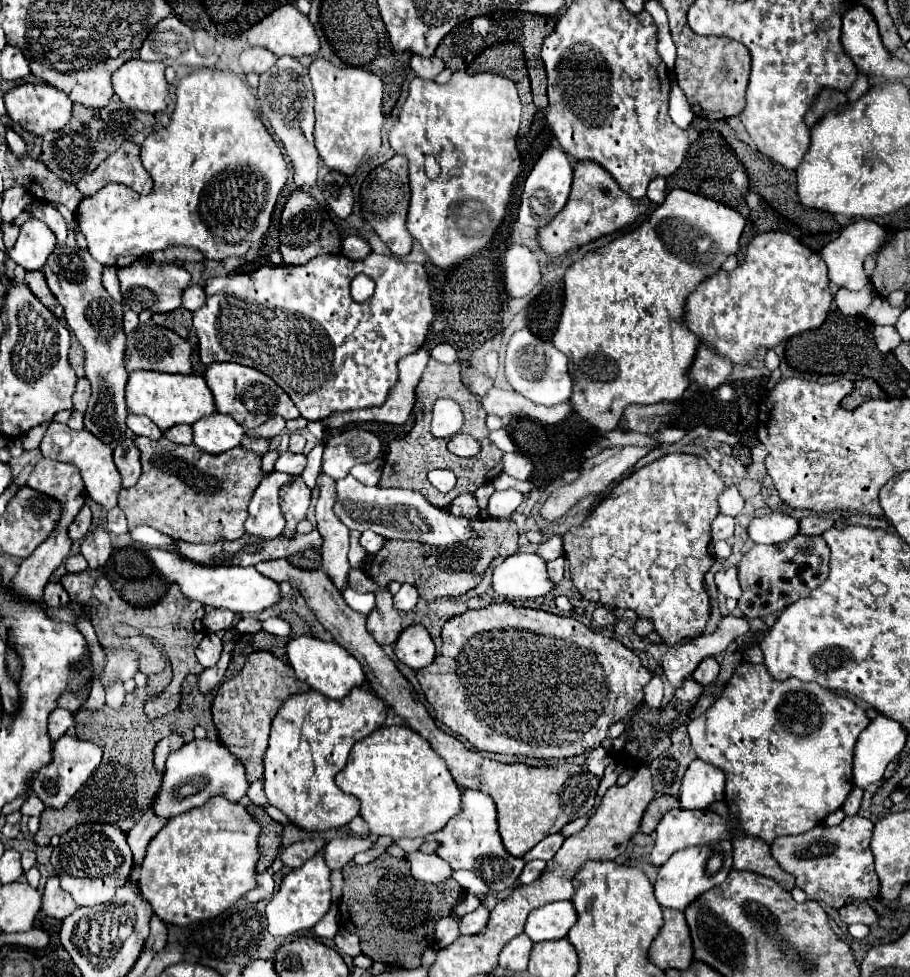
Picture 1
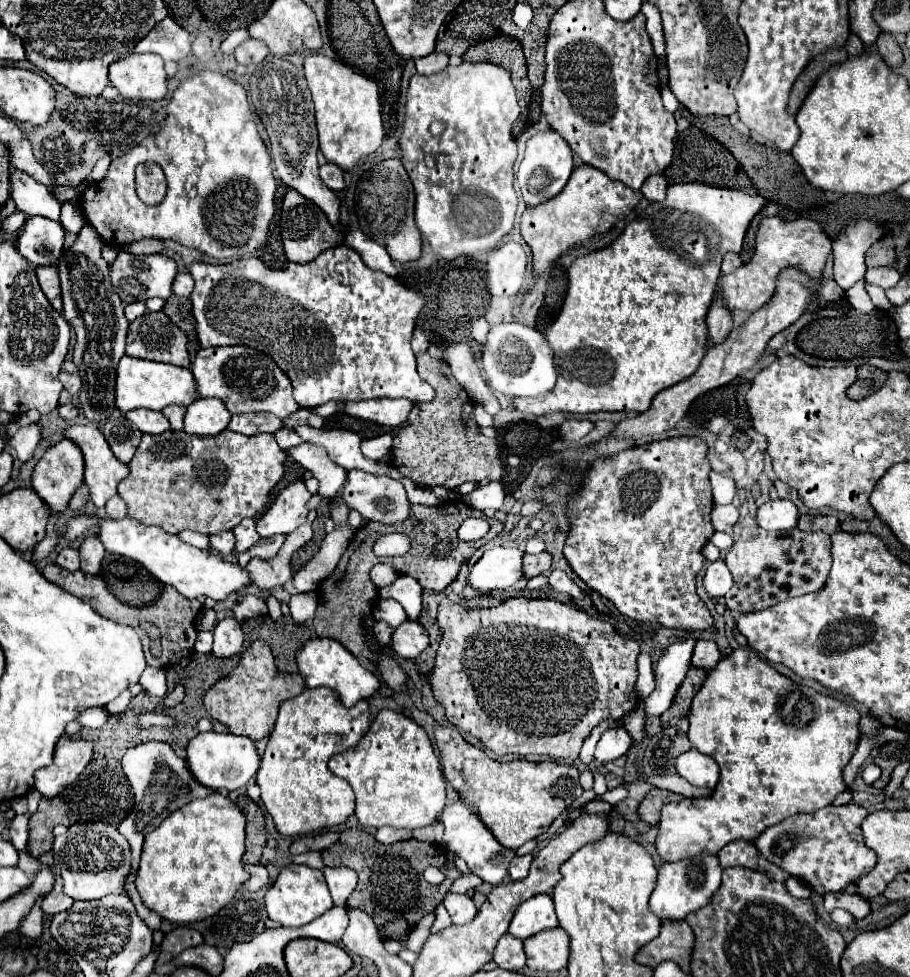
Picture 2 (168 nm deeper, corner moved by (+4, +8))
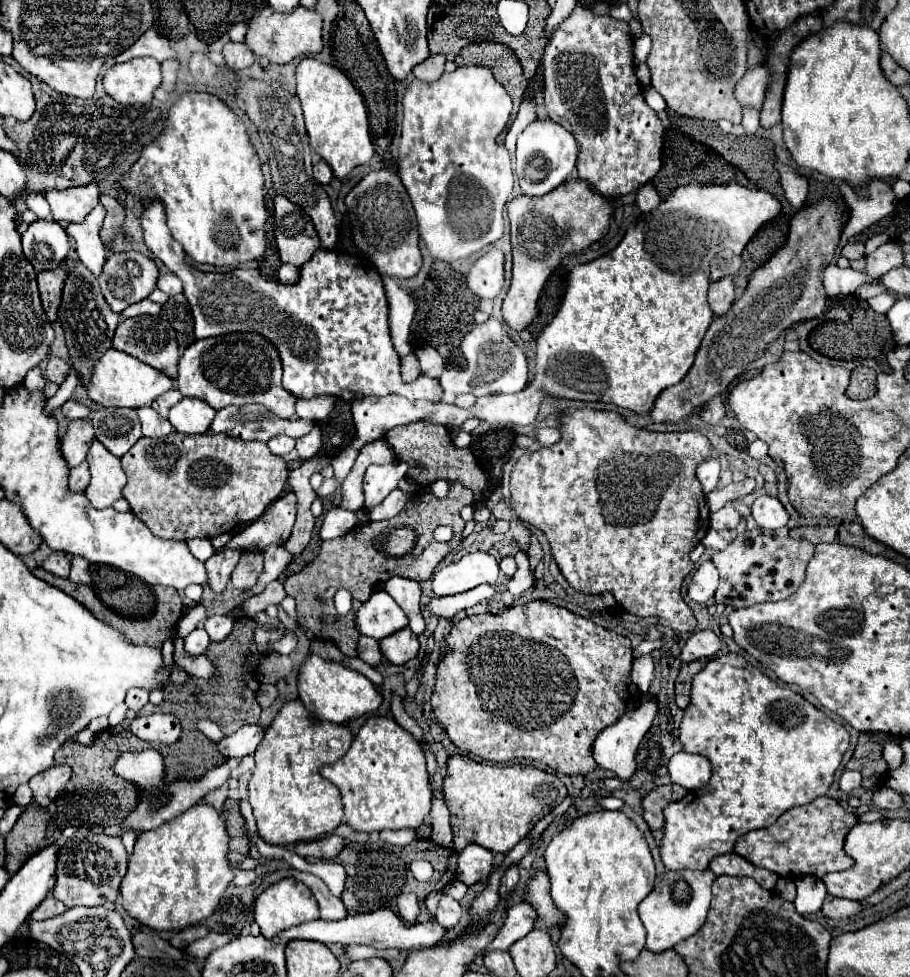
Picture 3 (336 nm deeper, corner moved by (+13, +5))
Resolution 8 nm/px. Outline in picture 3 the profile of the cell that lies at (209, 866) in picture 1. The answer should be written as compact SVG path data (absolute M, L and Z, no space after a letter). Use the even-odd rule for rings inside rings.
M198 803L176 819L162 823L158 829L140 833L134 845L134 853L128 861L128 873L120 885L122 907L132 919L156 931L180 931L208 919L220 903L226 887L234 879L234 871L230 869L226 859L228 841L230 835L226 831L222 813L208 803Z

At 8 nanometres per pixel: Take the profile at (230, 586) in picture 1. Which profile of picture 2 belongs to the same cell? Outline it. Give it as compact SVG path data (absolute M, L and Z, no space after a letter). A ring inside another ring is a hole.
M83 512L83 514L69 518L69 522L63 530L63 536L65 536L65 540L75 542L75 540L83 538L85 530L89 530L89 528L97 528L97 536L109 554L117 554L117 556L139 562L141 566L147 568L147 572L151 576L155 576L163 584L175 586L177 592L183 594L185 598L205 596L205 598L213 598L213 600L225 600L229 594L241 592L243 588L247 588L251 584L245 568L223 560L215 552L205 552L195 546L189 546L181 538L167 534L159 526L147 526L129 516L125 516L121 520L113 520L113 518L89 516Z

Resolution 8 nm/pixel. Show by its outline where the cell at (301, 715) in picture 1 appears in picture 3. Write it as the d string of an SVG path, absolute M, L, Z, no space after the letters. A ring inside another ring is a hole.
M300 699L282 705L254 753L256 769L248 785L248 799L266 843L314 841L342 823L342 795L334 783L320 775L320 767L338 761L350 749L352 739L346 723L314 721Z

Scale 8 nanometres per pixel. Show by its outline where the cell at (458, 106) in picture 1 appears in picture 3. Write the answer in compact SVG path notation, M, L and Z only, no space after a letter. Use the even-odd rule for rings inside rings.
M470 65L470 67L458 67L452 73L444 73L438 81L434 83L426 83L426 81L418 81L414 79L412 83L408 83L406 93L404 93L404 121L402 121L402 139L400 139L400 147L398 147L398 173L400 179L410 195L410 201L414 205L416 211L416 219L418 219L418 233L420 239L424 239L430 255L438 261L446 261L446 263L454 263L458 259L468 259L474 253L480 253L486 245L498 241L504 233L504 205L510 199L512 187L514 187L514 175L510 169L510 155L506 151L506 147L502 143L496 141L496 137L506 129L508 119L510 119L510 111L512 111L512 99L506 93L506 89L494 79L492 71L482 67L482 65Z

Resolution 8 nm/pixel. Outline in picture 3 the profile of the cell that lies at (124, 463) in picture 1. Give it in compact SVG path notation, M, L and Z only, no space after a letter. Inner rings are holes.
M98 409L92 419L96 439L116 457L122 457L140 437L134 409Z

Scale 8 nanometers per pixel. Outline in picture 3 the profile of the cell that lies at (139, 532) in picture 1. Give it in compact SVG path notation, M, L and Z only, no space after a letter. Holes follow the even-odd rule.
M188 539L186 545L188 545L190 553L192 553L194 557L198 557L200 561L206 561L206 559L214 553L214 549L212 549L212 545L210 545L210 539Z

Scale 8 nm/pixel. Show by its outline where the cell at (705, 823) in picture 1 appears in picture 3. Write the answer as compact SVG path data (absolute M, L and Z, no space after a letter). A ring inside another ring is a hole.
M726 653L726 655L710 659L708 665L692 679L690 705L684 709L684 719L682 719L682 725L680 725L680 741L684 745L684 751L698 753L698 755L704 755L704 757L710 759L710 763L712 763L712 779L706 785L706 794L697 796L689 804L690 807L686 807L690 813L682 813L684 799L682 801L674 801L668 807L664 807L664 821L666 823L664 823L664 837L660 841L660 857L662 857L662 863L664 863L666 869L706 869L712 857L722 855L722 853L730 853L734 849L736 839L742 837L744 833L754 831L754 829L762 829L762 827L768 827L768 825L774 825L778 821L778 817L784 811L788 811L790 807L806 805L806 803L810 803L810 801L826 795L828 789L830 789L830 785L832 785L832 781L834 781L834 775L836 775L836 771L838 771L838 767L842 763L842 757L848 751L850 735L848 735L848 731L844 729L842 723L830 719L826 713L822 713L820 709L816 709L814 705L810 705L802 695L794 693L792 689L776 685L770 677L766 677L758 667L754 667L752 663L748 663L742 655L738 655L738 653Z

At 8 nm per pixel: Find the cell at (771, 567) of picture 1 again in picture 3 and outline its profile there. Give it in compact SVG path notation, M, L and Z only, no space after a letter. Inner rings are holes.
M788 527L766 531L752 529L738 533L738 537L724 549L712 557L720 573L720 585L714 595L716 605L722 607L752 607L754 603L766 601L782 601L800 589L806 579L806 565L814 555L814 545L810 541L796 541L788 535Z

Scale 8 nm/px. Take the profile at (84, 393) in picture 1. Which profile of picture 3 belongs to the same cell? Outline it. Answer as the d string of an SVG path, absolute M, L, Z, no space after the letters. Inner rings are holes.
M50 357L48 367L46 367L46 379L48 379L48 381L52 381L52 383L56 383L56 385L62 385L62 383L66 381L68 373L70 373L68 361L58 359L58 357Z

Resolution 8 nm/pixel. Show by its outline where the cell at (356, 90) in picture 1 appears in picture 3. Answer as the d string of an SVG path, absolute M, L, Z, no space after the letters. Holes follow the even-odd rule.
M304 57L296 69L296 95L302 103L310 143L338 179L346 177L356 165L368 163L372 159L374 145L370 139L364 99L338 67Z

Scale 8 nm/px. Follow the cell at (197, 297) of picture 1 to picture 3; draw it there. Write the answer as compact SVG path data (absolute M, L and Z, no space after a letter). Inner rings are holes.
M174 273L160 275L160 279L158 279L158 289L162 289L162 291L168 293L168 295L178 295L178 293L182 293L182 281L180 281Z

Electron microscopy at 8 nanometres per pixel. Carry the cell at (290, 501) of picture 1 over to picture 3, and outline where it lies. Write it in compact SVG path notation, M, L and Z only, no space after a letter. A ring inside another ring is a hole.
M286 493L278 501L274 501L262 517L254 523L246 525L244 531L236 533L226 549L242 549L242 551L262 551L266 545L282 545L294 527L296 521L296 497L294 493Z

